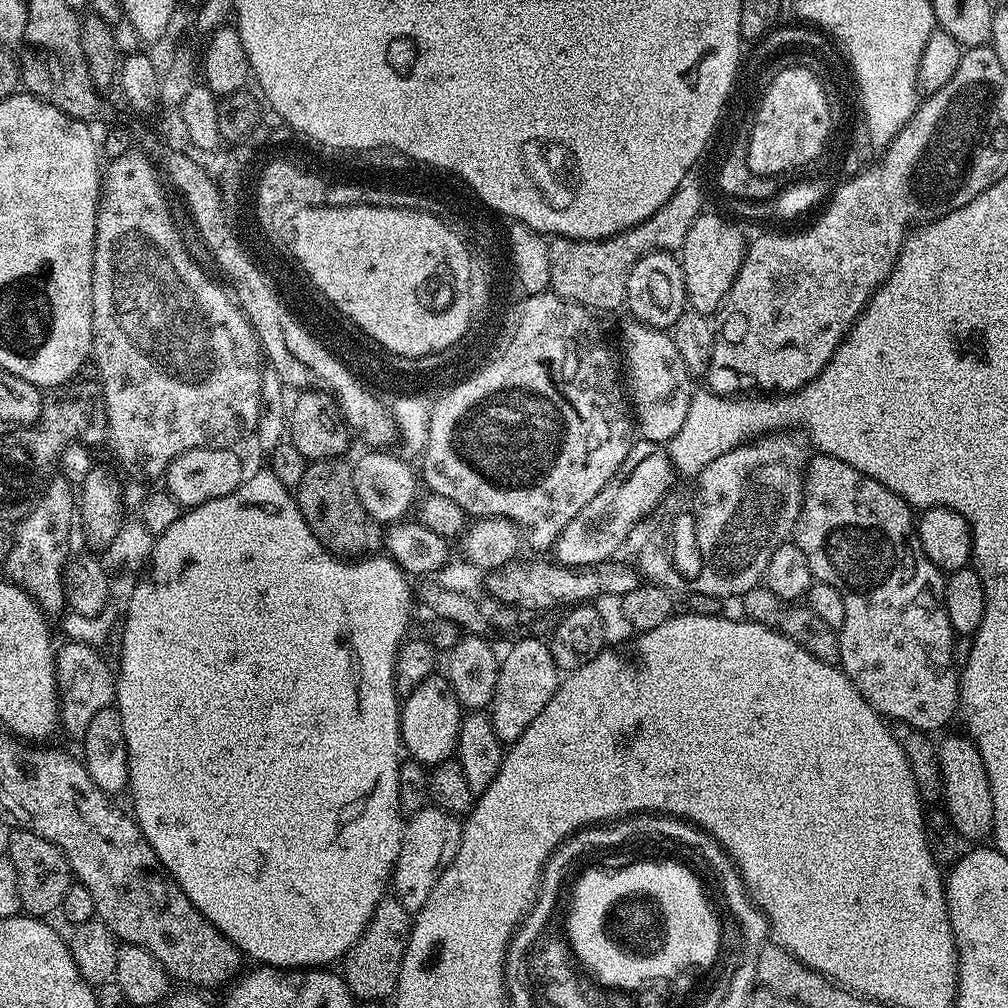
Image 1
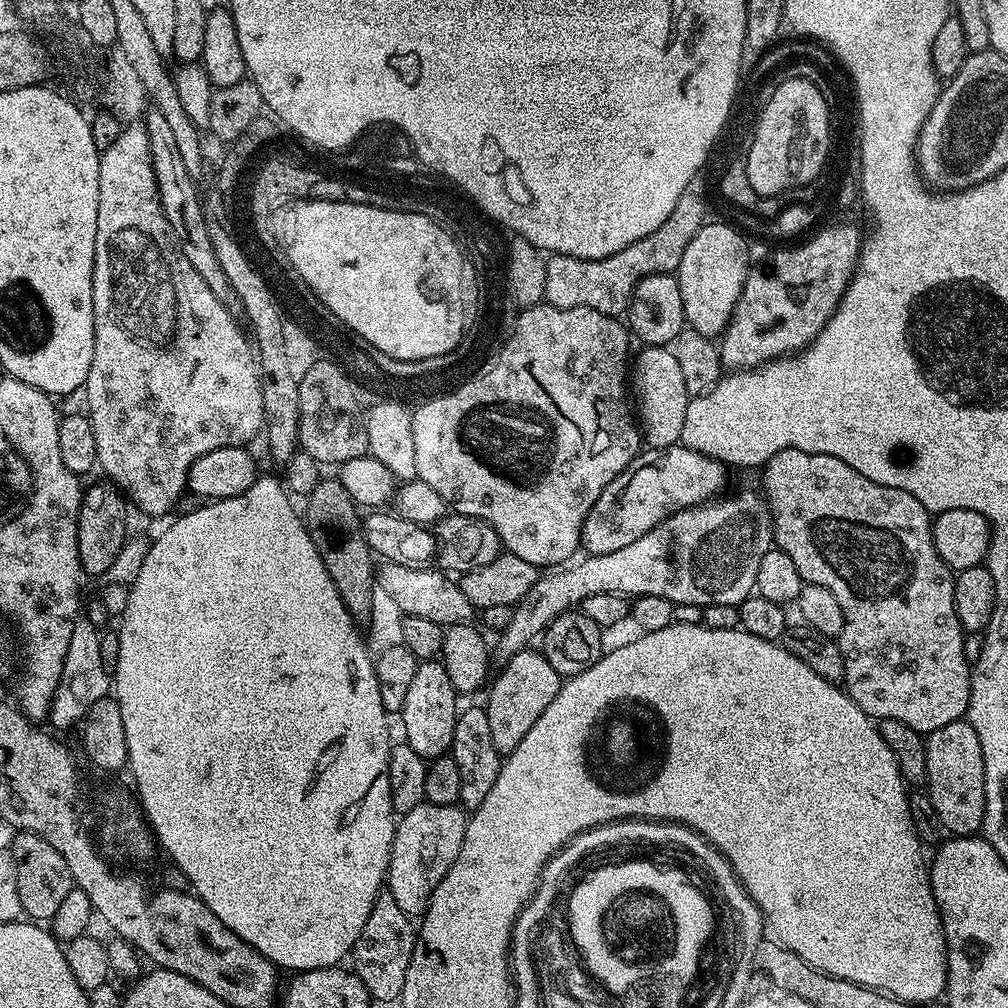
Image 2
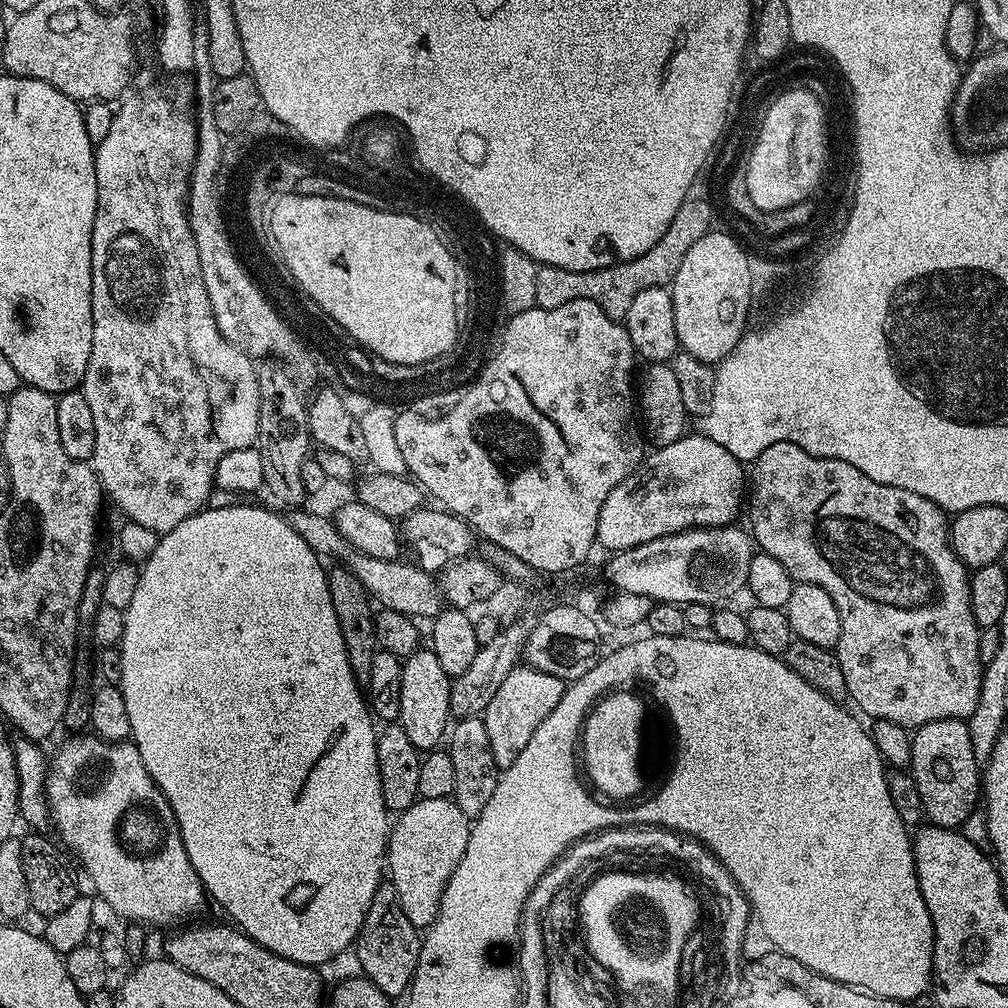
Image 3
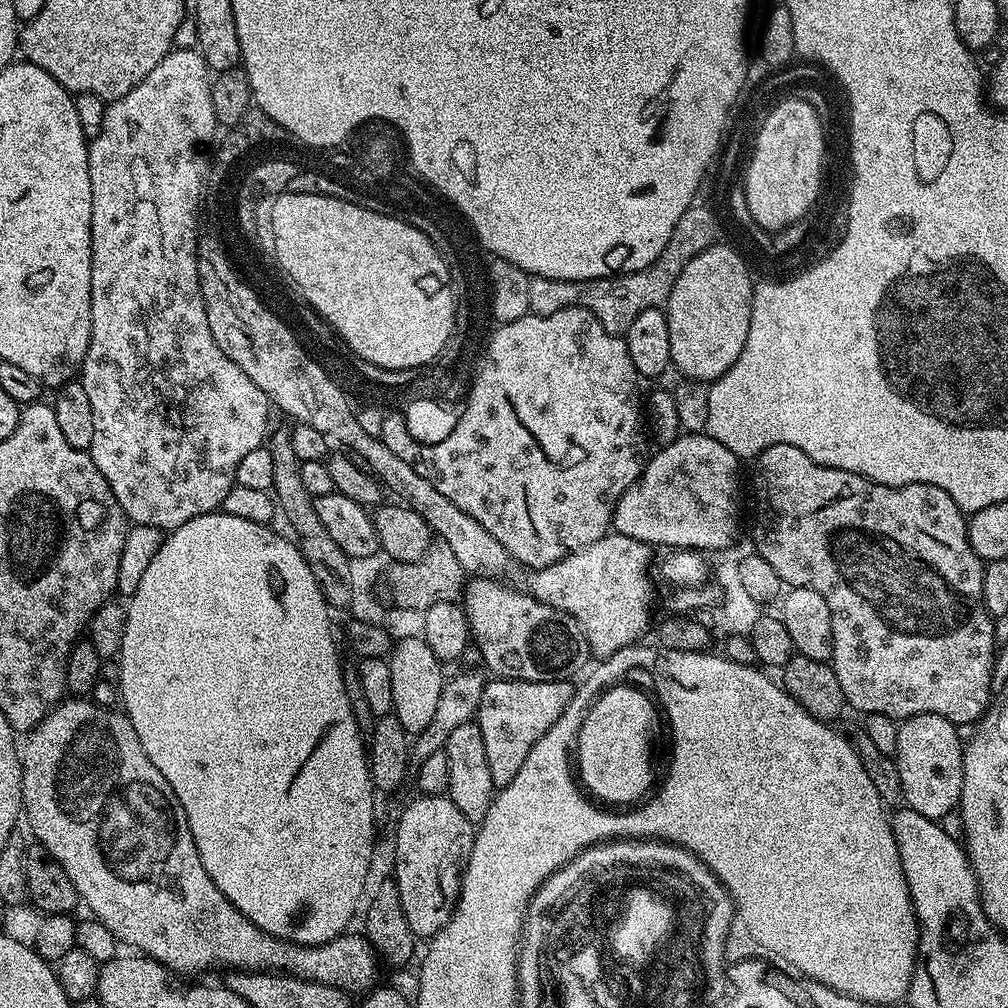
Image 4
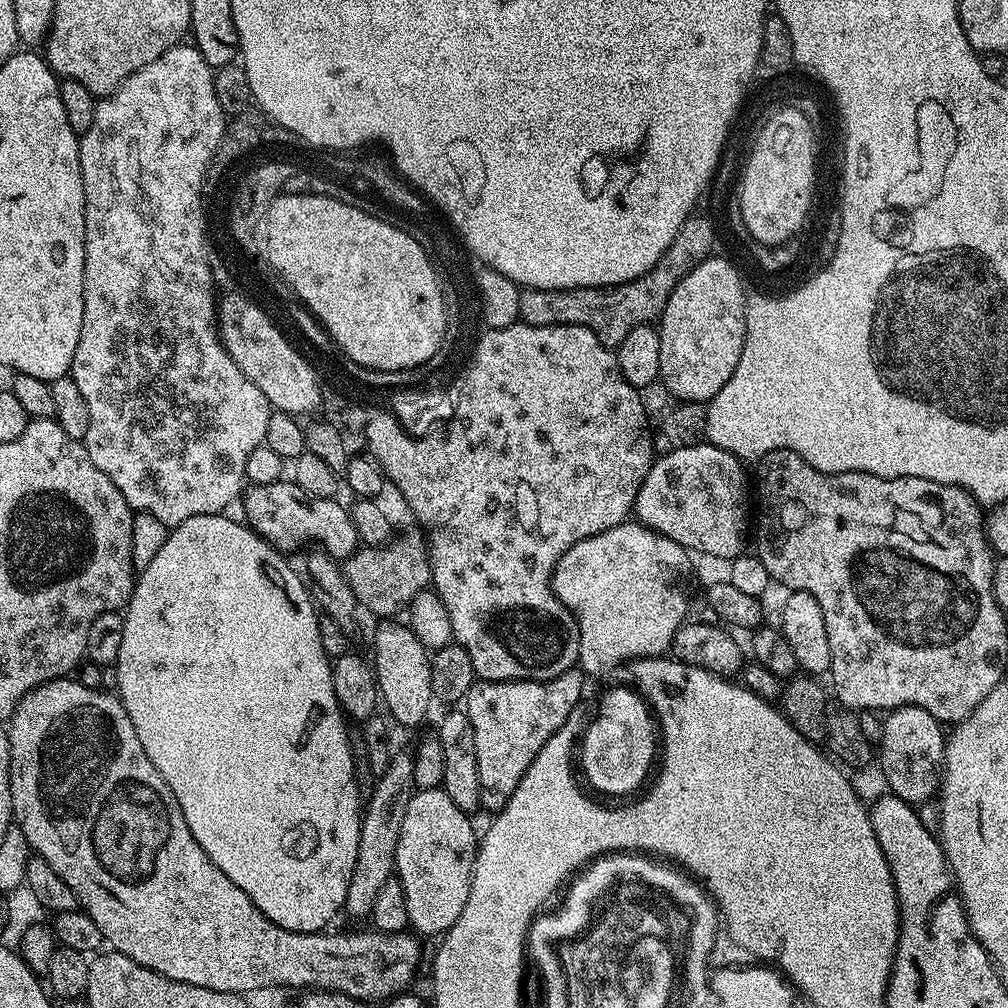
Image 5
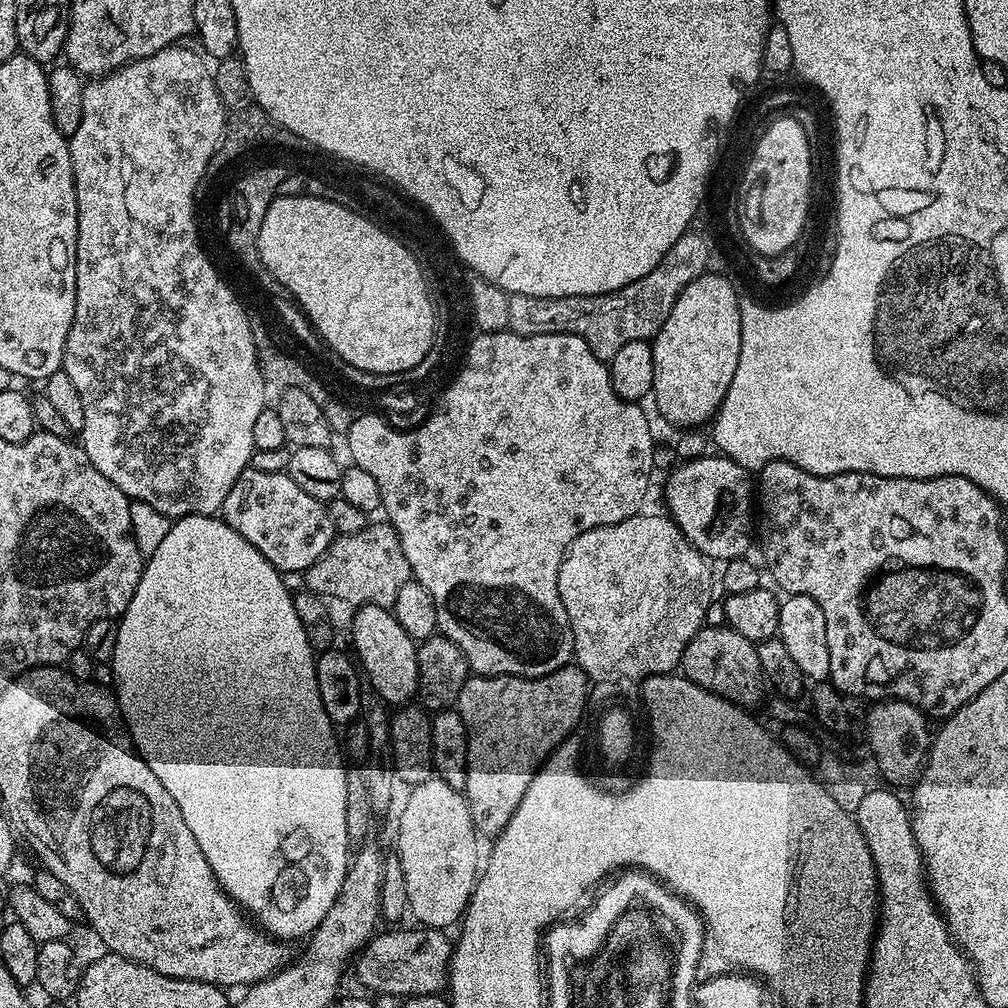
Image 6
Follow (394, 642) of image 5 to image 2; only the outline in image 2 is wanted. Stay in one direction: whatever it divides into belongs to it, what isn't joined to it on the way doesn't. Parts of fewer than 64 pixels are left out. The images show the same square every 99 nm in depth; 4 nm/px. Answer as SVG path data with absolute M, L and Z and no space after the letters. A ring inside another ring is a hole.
M439 659L417 663L398 720L404 723L403 739L410 746L410 750L424 757L425 761L431 762L451 749L458 711L456 699L458 699L456 688L450 682L450 674L446 674Z

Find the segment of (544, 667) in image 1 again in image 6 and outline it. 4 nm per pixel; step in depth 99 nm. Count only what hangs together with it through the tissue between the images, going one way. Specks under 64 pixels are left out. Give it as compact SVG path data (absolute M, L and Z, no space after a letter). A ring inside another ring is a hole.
M579 666L559 668L548 676L469 675L468 681L464 683L462 690L458 694L454 708L455 711L459 712L462 722L466 722L466 730L468 731L468 773L466 774L466 786L462 791L465 800L468 801L468 809L472 815L474 826L481 837L489 836L489 838L495 838L500 835L500 831L510 822L510 818L514 818L514 810L518 810L518 802L522 802L522 798L526 794L533 776L536 774L536 769L559 748L560 743L567 736L571 736L577 731L576 727L579 726L580 719L584 716L584 707L588 704L588 687L590 687L588 676Z

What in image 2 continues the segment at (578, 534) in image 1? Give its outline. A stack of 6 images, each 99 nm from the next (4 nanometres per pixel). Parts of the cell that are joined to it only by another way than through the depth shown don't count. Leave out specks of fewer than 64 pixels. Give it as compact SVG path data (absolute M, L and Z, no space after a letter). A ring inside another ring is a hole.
M681 443L672 444L669 448L641 451L630 466L626 466L626 470L622 470L622 474L618 474L602 494L598 494L598 502L590 514L586 514L580 535L583 551L590 556L614 554L614 550L622 550L622 546L638 542L642 534L650 534L650 530L661 524L665 516L717 499L725 491L728 472L729 469L720 461L698 454L698 450L685 448Z

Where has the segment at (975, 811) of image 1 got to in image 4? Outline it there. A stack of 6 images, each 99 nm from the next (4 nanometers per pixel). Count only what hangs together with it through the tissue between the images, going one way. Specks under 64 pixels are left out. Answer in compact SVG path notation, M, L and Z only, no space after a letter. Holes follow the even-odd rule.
M918 714L903 721L897 730L894 753L898 778L902 782L903 803L918 814L937 822L957 807L964 781L964 745L961 729L938 714Z

